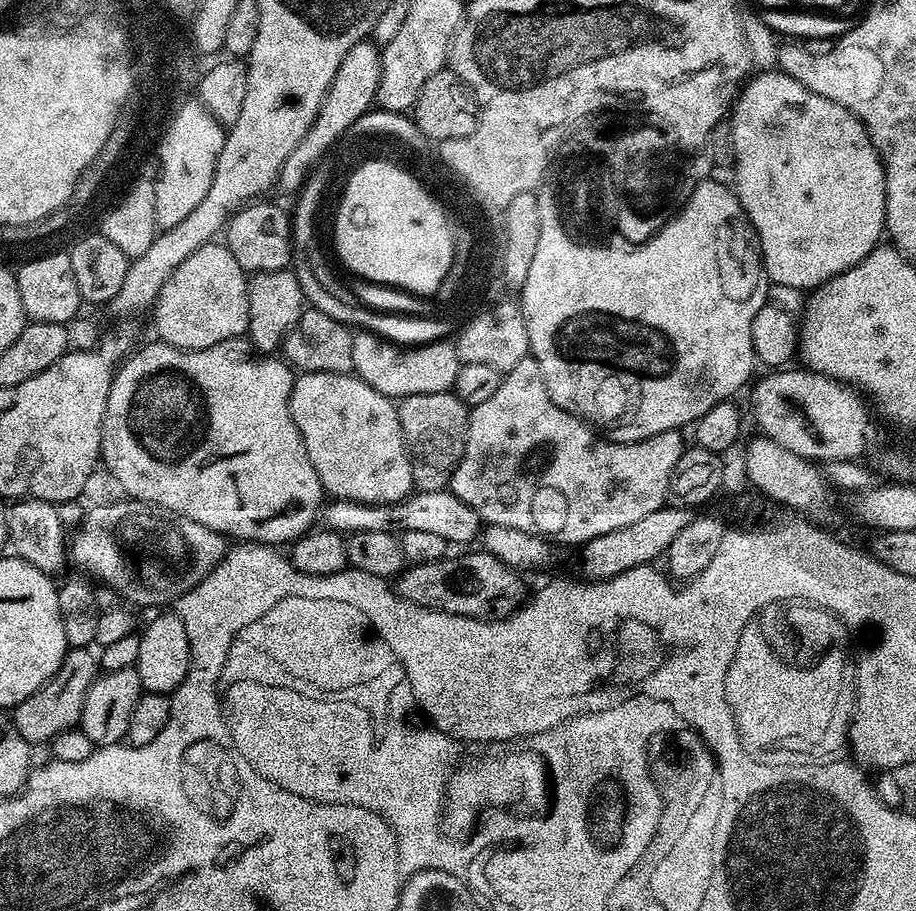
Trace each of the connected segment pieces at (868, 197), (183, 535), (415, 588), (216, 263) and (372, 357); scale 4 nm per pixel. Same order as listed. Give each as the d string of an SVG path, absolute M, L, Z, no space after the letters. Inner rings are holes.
M760 70L741 87L740 95L736 97L736 103L730 113L730 127L732 130L732 158L734 169L736 168L734 191L740 200L742 210L756 231L756 239L760 241L760 257L764 259L764 273L773 285L781 288L811 290L819 284L826 283L830 278L853 268L858 262L864 260L870 250L881 243L886 232L884 227L886 218L884 167L866 126L853 112L846 110L846 106L840 106L838 102L832 102L830 98L824 98L822 94L814 94L814 90L802 86L802 82L790 78L782 71Z
M119 499L112 500L109 504L100 504L97 508L89 507L85 511L83 520L75 529L76 537L73 535L70 540L70 560L85 572L81 572L85 577L93 581L100 580L96 582L115 591L121 601L129 605L145 604L148 608L155 604L171 605L182 594L194 590L198 582L206 579L224 561L225 554L230 550L229 541L220 533L198 522L190 522L190 518L182 518L182 514L157 508L143 500Z
M475 551L468 552L465 556L454 557L455 555L453 555L451 558L445 558L438 562L426 562L405 567L404 571L395 577L394 590L406 602L414 602L414 606L423 609L429 608L446 614L458 614L475 620L494 620L511 616L526 600L524 580L520 577L523 575L517 569L498 562L498 558L494 558L488 552Z
M227 243L203 244L186 262L164 280L156 303L150 309L152 324L163 343L184 348L187 352L218 346L218 342L235 340L248 331L248 282L238 258Z
M360 330L352 338L352 372L366 386L374 386L378 394L389 396L392 401L399 402L406 396L414 394L438 394L451 389L454 378L458 378L461 358L456 353L456 345L452 342L427 343L423 346L401 346L385 340L380 335L369 330Z

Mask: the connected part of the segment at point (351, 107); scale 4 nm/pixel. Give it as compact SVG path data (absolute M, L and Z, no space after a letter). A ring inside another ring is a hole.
M361 42L352 47L350 54L346 54L346 58L342 58L342 66L338 66L338 74L334 74L332 85L329 86L328 93L324 96L324 104L320 107L316 121L280 168L279 186L281 185L292 194L299 193L313 165L325 155L323 152L339 136L341 139L347 133L348 128L376 104L376 91L380 81L380 53L381 49L375 43Z

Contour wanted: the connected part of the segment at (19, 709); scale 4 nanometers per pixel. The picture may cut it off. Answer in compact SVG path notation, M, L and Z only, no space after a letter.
M69 648L62 658L58 670L37 692L30 694L26 702L11 709L10 715L18 734L26 738L29 746L36 744L51 745L58 734L68 732L80 723L82 706L86 702L86 694L98 675L98 656L87 648Z

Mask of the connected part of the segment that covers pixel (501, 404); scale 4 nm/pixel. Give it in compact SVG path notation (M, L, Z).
M529 355L526 358L522 358L522 362L518 362L518 366L514 366L510 371L503 373L498 391L489 400L482 402L477 408L469 411L466 446L464 447L462 458L452 475L450 491L458 498L462 498L462 502L466 502L466 506L474 509L484 524L510 526L514 530L522 530L535 536L551 538L557 545L560 543L583 546L588 541L598 538L602 534L610 534L614 530L622 530L622 526L630 526L630 522L639 522L641 518L646 518L646 514L654 514L654 510L665 507L668 500L670 478L674 474L674 466L678 466L680 457L686 451L686 445L684 445L684 440L680 436L683 435L679 431L663 432L633 444L617 444L616 441L597 434L583 420L579 420L577 416L571 416L570 413L562 410L552 401L550 394L546 390L546 382L542 378L542 366L538 366L538 362L534 357Z

